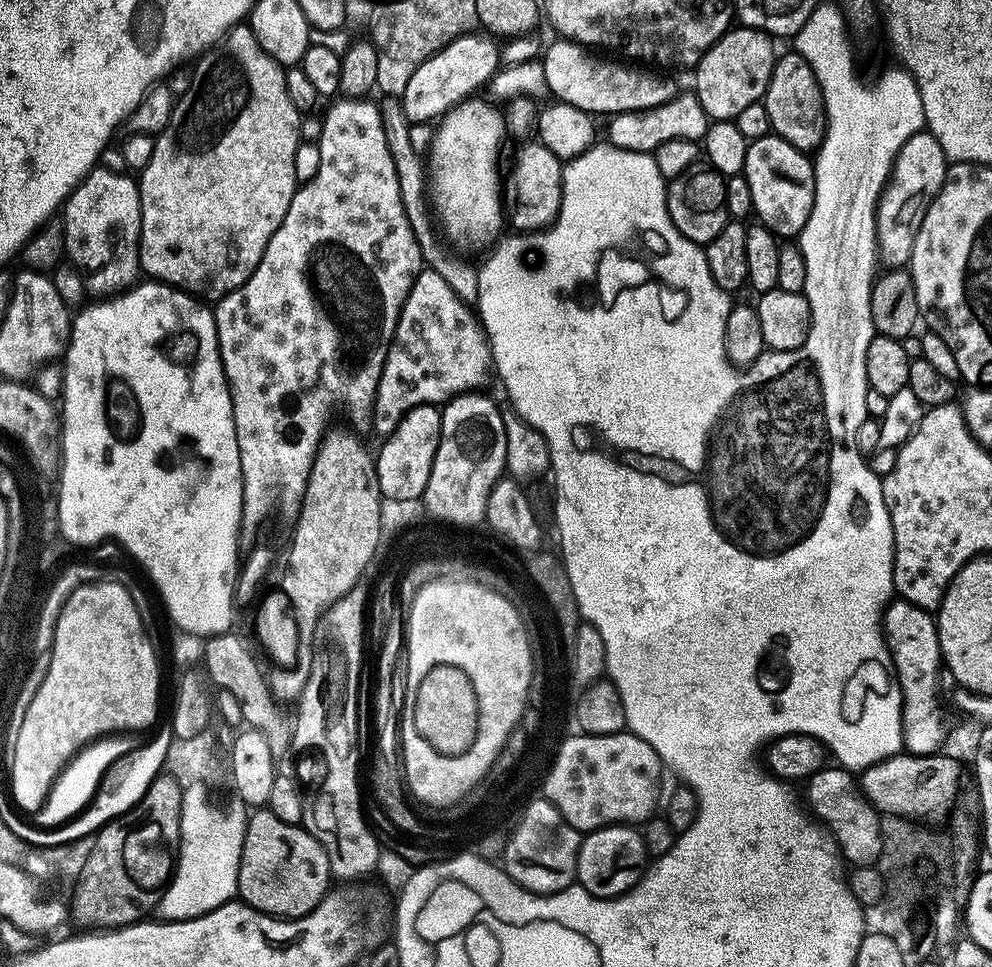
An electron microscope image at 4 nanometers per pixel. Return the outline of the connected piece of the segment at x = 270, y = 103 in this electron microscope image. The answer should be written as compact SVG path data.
M241 22L228 31L227 36L219 44L208 49L195 61L191 69L193 81L190 90L180 96L172 106L170 122L155 137L154 154L150 154L150 162L139 173L140 189L140 270L145 277L162 284L171 284L181 292L189 293L201 301L215 302L226 294L238 290L254 274L264 249L270 242L274 230L282 226L282 218L286 218L286 210L290 210L290 202L294 198L298 181L294 170L294 154L302 143L300 136L300 120L302 114L290 102L290 94L286 94L285 69L262 46L258 46L258 38L254 38L252 29Z

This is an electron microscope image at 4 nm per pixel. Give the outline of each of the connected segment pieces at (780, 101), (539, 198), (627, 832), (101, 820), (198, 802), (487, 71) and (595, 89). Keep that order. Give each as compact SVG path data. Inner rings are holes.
M788 50L785 56L783 53L777 59L762 103L766 114L770 114L770 126L775 135L781 136L783 140L790 142L790 146L805 154L815 153L819 149L824 141L826 127L824 95L806 58L802 58L794 50Z
M524 142L519 146L520 153L516 156L516 161L512 164L512 173L506 176L506 196L510 201L510 224L517 233L543 232L556 221L556 215L560 212L562 202L563 168L562 161L551 153L543 144L539 142Z
M609 824L606 828L597 828L581 839L576 863L576 880L579 887L595 896L620 896L628 892L644 873L650 857L644 849L643 835L635 827L622 824Z
M164 726L164 729L149 744L142 745L141 743L131 752L118 758L101 778L92 800L75 817L60 827L40 828L36 832L37 836L34 837L35 843L40 846L55 846L80 842L83 836L89 835L88 837L91 837L99 832L104 825L135 808L137 802L146 794L146 790L156 781L157 776L161 775L162 769L165 767L167 748L173 739L171 727Z
M206 782L184 789L180 811L180 848L176 855L173 877L160 897L161 919L184 921L204 916L210 910L227 904L237 895L238 866L248 812L239 802L223 809L214 804Z
M476 35L459 36L454 42L443 47L438 54L426 58L426 62L422 62L422 66L418 66L418 70L414 70L410 82L406 82L406 90L399 96L401 110L404 111L404 117L410 125L428 123L431 125L433 122L439 121L460 101L479 93L476 91L483 84L485 87L496 75L501 67L499 47L494 46L491 39L483 35L480 35L481 37Z
M556 38L547 48L548 46L543 49L542 59L549 93L557 101L568 103L597 117L611 118L618 112L662 106L677 95L678 87L676 88L675 82L659 76L664 75L659 71L645 70L643 67L627 68L624 64L603 60L600 57L603 55L593 54L585 45L577 44L575 40Z

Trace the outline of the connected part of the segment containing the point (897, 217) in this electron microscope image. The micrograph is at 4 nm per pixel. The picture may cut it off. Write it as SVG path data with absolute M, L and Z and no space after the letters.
M927 130L914 133L902 150L898 150L888 183L876 203L876 250L879 259L883 263L885 260L889 269L904 268L911 261L916 228L938 190L942 190L949 167L950 161L944 157L942 146L938 146Z

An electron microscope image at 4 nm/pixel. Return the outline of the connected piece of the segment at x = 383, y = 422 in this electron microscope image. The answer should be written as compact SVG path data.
M431 270L422 271L402 306L386 366L378 382L376 401L372 404L371 427L376 427L381 432L381 437L386 438L411 408L420 404L443 406L456 396L483 389L483 384L488 379L493 379L493 376L492 348L488 344L488 335L484 333L484 325L480 323L477 313L460 300L458 294L440 274Z

